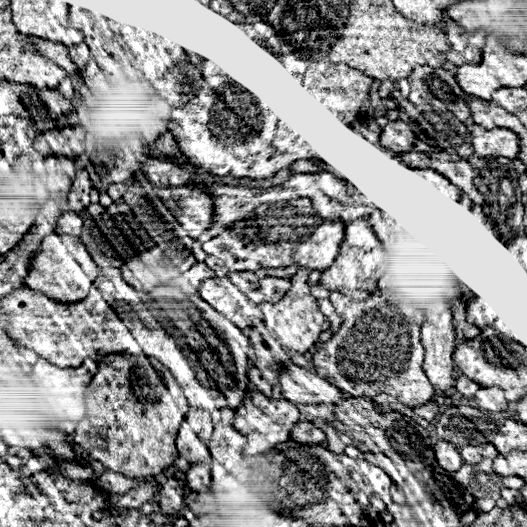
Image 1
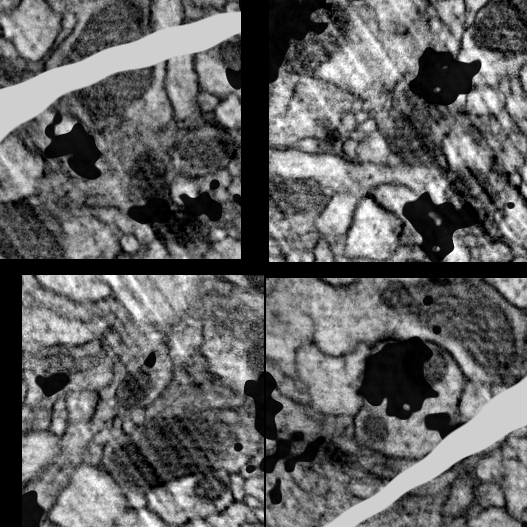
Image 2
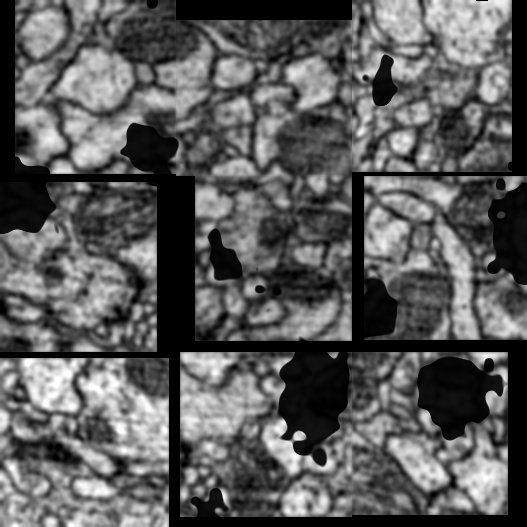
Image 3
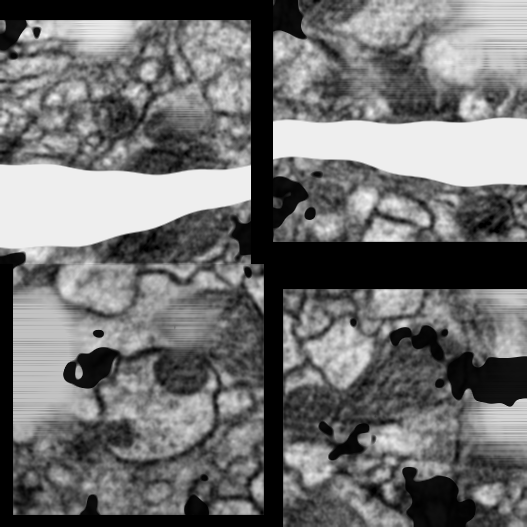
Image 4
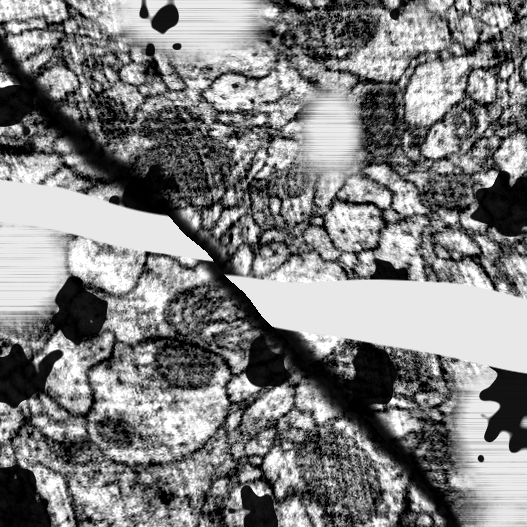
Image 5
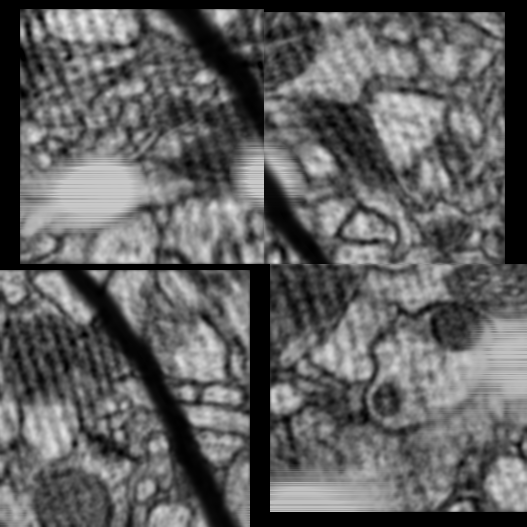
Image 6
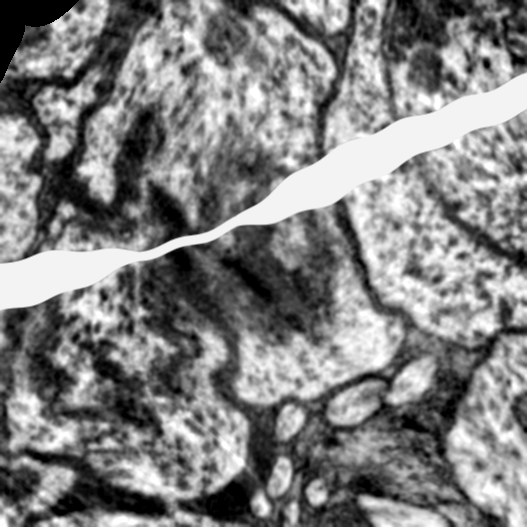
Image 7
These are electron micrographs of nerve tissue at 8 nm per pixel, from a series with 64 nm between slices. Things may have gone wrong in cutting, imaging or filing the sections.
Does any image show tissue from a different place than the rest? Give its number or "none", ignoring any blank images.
7

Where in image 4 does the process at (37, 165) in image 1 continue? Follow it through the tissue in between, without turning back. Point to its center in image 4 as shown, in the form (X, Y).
(35, 131)

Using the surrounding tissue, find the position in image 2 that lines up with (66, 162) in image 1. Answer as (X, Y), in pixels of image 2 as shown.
(88, 401)

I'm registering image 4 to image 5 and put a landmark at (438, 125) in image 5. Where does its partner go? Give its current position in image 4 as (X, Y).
(466, 89)

